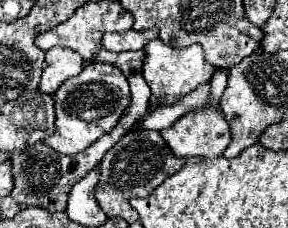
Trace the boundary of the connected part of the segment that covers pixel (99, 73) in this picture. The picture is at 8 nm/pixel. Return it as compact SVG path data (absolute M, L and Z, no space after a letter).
M86 63L82 73L68 79L54 95L56 101L56 133L44 139L44 145L62 153L74 155L82 153L88 145L104 137L118 125L118 119L126 113L130 105L130 87L122 71L114 65Z

